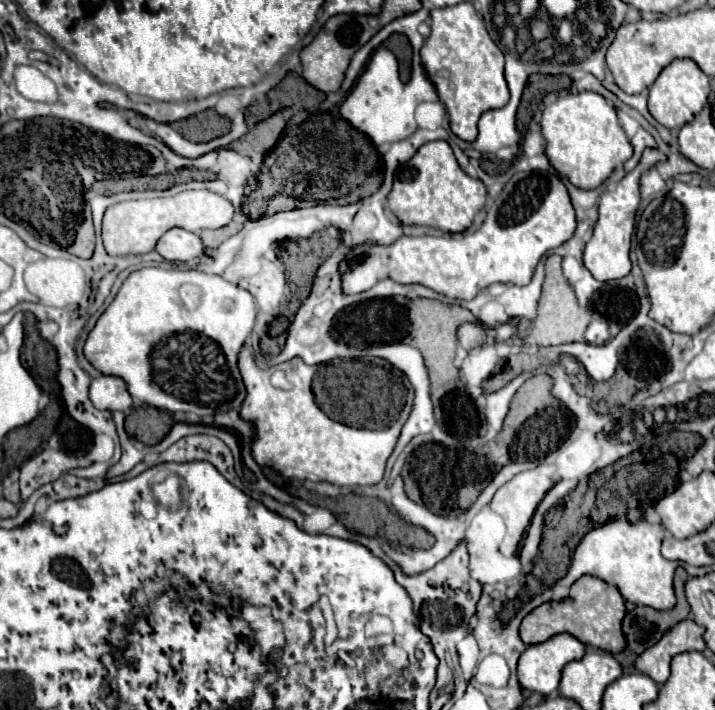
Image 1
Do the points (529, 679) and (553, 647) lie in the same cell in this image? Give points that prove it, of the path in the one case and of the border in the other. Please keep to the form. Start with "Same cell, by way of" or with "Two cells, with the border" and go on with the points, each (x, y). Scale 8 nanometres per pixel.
Same cell, by way of (541, 663)

